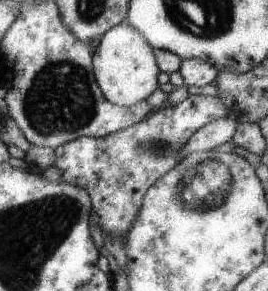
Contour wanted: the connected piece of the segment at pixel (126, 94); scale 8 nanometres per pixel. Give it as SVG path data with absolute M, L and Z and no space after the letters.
M125 21L106 30L92 54L94 79L104 99L120 107L145 101L158 86L160 70L153 51L147 39Z

